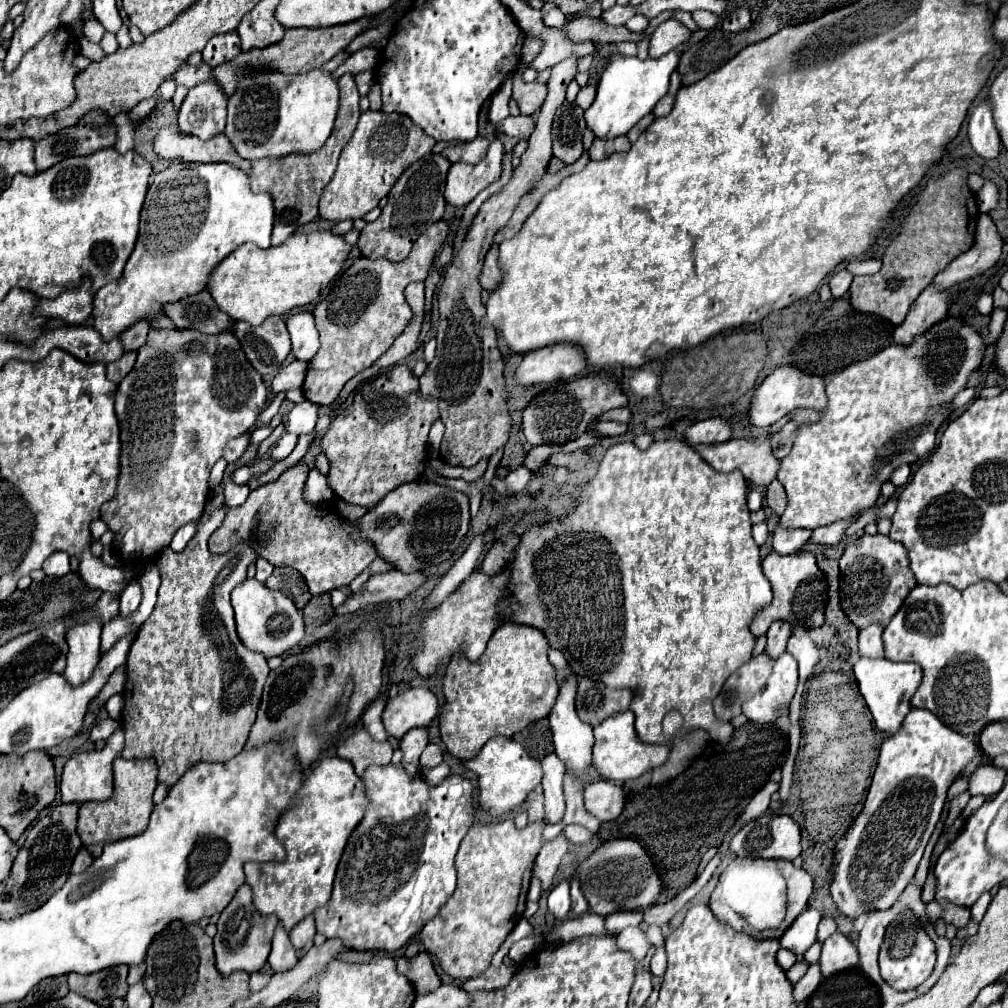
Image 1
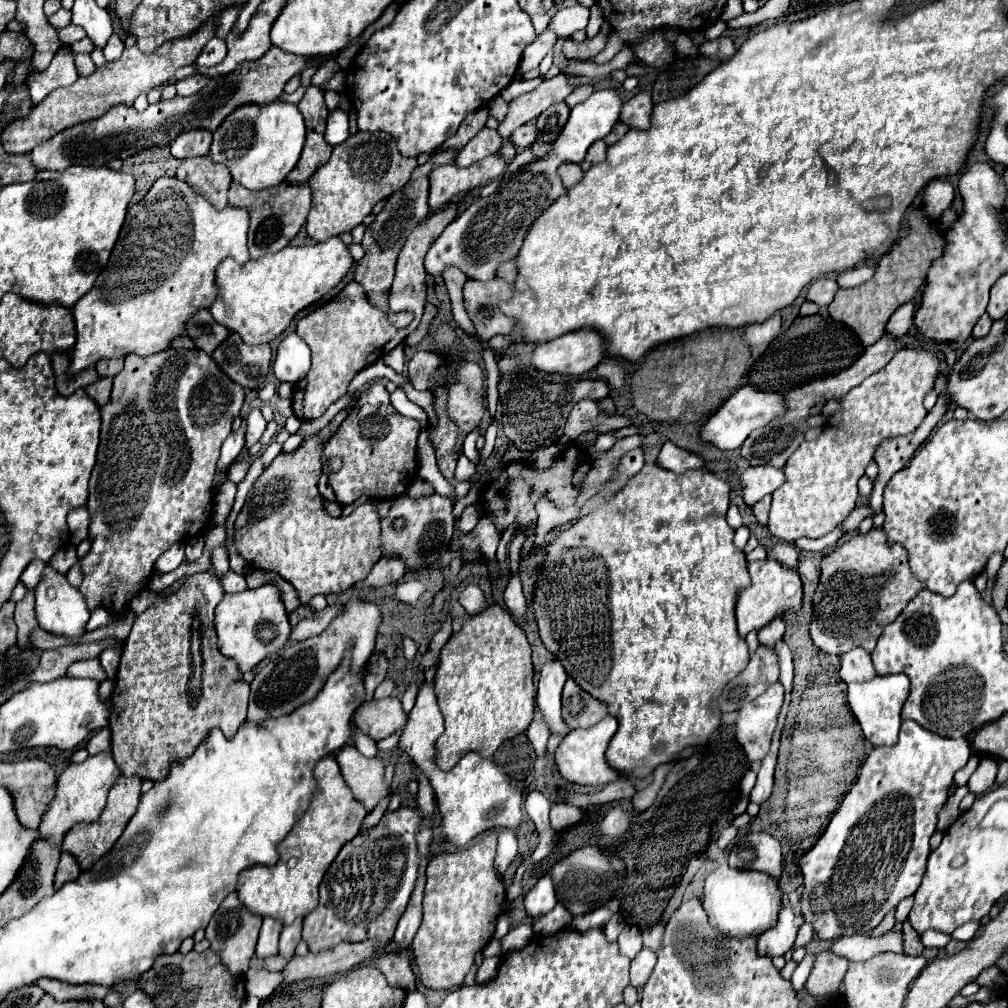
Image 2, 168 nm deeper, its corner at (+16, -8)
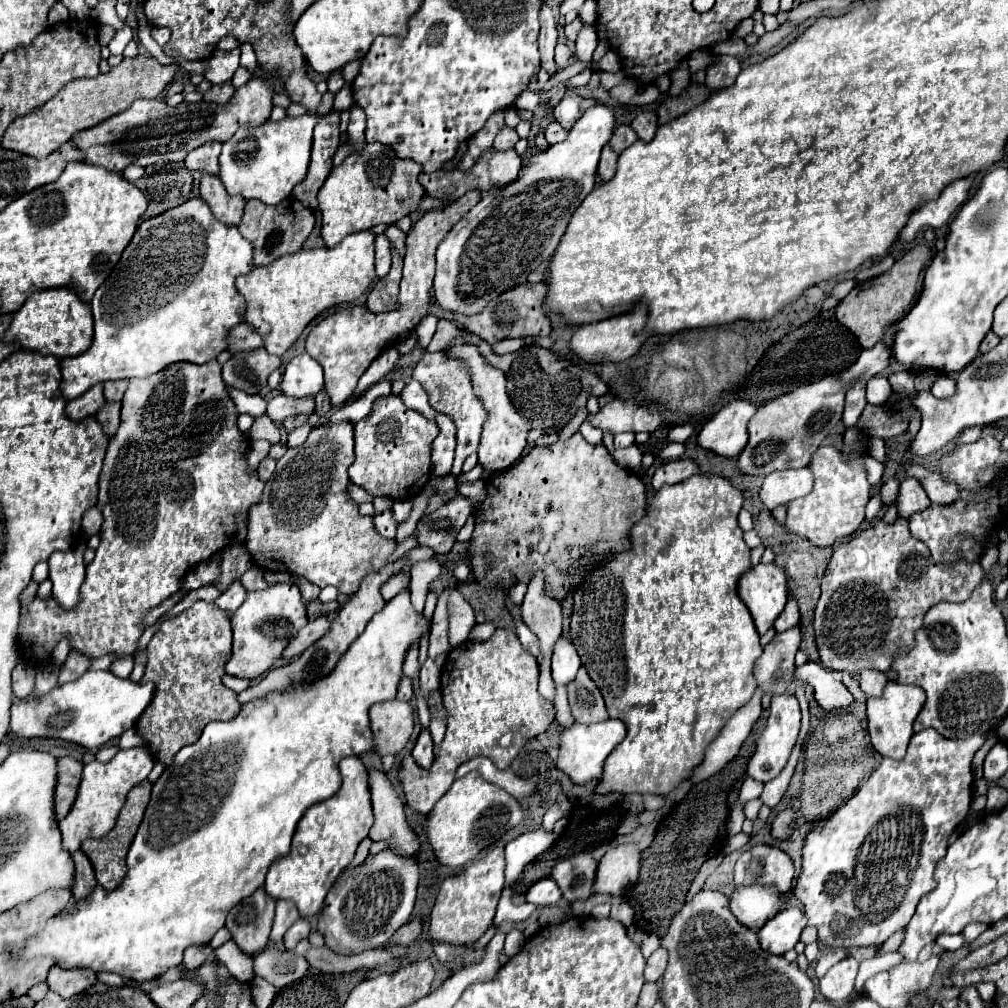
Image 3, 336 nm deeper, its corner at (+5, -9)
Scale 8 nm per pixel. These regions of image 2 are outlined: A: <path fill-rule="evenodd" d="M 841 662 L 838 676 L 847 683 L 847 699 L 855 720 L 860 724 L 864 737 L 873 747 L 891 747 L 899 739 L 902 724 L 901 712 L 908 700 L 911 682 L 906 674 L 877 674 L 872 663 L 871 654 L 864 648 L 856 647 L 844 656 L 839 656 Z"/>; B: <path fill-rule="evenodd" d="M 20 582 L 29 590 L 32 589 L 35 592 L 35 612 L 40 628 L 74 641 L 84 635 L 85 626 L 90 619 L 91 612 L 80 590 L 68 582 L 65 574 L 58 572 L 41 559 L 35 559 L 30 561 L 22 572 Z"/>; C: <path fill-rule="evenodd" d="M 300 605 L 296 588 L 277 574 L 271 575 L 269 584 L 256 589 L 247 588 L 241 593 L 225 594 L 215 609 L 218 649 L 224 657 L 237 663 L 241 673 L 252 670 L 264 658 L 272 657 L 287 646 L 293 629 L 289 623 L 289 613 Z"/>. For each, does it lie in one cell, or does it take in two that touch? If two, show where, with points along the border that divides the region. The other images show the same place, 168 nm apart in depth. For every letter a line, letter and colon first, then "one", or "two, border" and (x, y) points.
A: two, border (877, 676), (873, 676), (869, 680), (855, 681), (848, 684)
B: two, border (47, 564), (43, 568), (39, 581), (33, 589)
C: two, border (270, 583), (273, 583), (280, 590), (284, 610), (288, 614)

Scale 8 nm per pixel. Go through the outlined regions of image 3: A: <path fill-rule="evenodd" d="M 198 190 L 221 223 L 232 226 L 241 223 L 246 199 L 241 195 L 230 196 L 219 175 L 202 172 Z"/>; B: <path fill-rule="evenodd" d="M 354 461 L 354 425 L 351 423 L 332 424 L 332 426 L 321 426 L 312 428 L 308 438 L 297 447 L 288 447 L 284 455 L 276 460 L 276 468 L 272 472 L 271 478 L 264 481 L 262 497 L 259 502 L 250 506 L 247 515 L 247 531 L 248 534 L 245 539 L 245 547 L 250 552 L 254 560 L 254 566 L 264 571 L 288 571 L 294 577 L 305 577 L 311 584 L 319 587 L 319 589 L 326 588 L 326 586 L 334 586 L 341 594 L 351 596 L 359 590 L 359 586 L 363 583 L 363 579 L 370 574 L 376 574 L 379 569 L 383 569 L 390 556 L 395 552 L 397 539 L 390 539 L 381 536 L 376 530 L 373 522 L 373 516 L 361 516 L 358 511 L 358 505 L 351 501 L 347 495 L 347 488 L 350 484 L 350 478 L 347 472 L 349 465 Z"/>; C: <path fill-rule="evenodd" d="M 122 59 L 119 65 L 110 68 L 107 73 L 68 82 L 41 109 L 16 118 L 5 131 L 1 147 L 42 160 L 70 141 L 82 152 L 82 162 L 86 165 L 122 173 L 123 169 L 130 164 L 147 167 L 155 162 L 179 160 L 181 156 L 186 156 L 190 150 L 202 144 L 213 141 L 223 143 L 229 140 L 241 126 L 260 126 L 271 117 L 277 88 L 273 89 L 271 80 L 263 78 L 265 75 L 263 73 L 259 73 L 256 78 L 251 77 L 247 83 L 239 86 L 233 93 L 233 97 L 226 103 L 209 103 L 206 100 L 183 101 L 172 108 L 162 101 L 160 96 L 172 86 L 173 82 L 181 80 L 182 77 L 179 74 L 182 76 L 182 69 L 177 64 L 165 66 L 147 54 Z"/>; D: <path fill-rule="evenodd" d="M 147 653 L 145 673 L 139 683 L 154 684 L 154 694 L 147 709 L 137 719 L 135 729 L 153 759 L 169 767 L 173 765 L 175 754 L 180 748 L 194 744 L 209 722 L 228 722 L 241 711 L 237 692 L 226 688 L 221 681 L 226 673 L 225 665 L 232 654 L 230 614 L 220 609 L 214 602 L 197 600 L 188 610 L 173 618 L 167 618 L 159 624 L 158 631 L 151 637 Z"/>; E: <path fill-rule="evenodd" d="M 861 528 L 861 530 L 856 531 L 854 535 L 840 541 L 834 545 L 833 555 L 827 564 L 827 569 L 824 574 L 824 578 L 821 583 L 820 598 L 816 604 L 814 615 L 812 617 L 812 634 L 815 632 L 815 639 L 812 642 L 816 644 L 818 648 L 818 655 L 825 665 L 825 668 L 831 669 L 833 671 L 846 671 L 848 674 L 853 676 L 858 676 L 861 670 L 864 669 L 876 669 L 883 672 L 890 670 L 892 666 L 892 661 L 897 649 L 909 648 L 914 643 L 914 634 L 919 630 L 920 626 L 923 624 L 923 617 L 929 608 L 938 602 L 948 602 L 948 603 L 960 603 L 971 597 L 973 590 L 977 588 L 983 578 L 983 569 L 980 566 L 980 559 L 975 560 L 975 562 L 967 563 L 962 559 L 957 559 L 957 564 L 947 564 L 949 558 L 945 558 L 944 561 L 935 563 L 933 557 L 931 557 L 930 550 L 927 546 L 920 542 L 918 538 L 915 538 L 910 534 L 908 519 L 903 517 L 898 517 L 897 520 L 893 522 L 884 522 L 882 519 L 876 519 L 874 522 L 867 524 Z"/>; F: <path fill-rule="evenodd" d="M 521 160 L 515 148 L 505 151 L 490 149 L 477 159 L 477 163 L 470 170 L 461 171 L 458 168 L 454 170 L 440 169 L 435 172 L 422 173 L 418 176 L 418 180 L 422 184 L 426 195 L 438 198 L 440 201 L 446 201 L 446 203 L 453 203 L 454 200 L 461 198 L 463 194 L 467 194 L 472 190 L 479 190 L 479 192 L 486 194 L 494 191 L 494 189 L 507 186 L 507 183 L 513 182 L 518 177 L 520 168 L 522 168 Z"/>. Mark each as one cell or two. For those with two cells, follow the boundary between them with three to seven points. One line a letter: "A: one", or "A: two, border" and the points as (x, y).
A: one
B: one
C: two, border (159, 98), (137, 98), (124, 110), (95, 125), (77, 131), (70, 140)
D: one
E: one
F: one

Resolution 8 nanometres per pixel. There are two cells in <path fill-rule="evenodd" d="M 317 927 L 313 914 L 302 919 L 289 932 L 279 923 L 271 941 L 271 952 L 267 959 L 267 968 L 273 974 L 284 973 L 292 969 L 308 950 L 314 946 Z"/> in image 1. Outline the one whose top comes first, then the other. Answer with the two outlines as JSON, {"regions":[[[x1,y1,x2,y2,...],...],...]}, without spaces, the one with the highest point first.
{"regions":[[[313,914,302,919,300,923,297,923,292,930,289,931,290,942,296,949,298,959,302,959,308,950,314,946,314,938,317,934,317,927,315,924,315,918]],[[279,923,271,941,271,952,267,959,267,968,273,974,284,973,292,969,298,961,296,949,290,942,289,932,284,930,284,926]]]}

